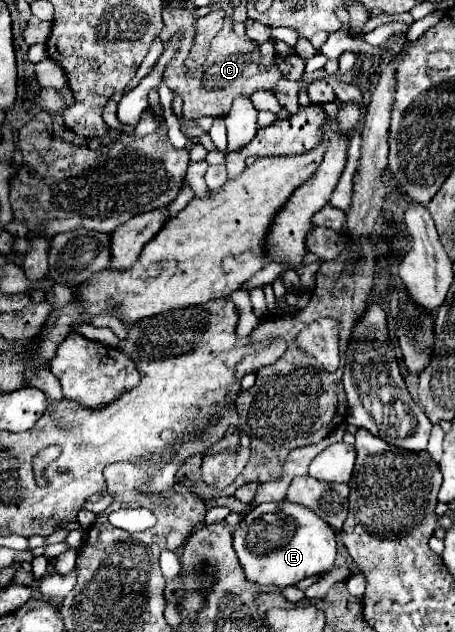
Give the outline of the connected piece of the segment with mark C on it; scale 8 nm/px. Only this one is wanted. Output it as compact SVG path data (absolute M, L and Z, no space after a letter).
M225 21L221 33L213 39L213 45L209 49L207 61L199 69L187 69L183 65L187 49L179 49L181 53L175 53L171 63L165 69L165 81L167 85L183 97L183 117L185 119L199 119L205 115L213 117L225 117L225 113L231 107L231 101L243 93L251 95L257 89L273 89L275 83L281 79L281 73L271 67L269 71L257 71L259 61L259 49L257 43L253 43L247 37L239 37L233 33L233 27L229 21Z

